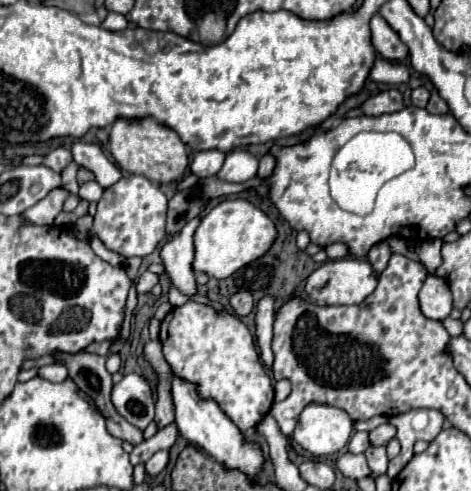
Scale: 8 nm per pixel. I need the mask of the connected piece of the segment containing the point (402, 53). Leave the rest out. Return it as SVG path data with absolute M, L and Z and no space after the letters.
M376 13L370 21L372 45L388 61L402 61L408 57L408 47L400 41L396 31Z

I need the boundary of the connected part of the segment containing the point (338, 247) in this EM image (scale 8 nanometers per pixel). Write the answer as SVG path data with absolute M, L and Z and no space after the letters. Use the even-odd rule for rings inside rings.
M334 243L325 248L327 258L331 260L344 258L349 255L349 249L344 243Z

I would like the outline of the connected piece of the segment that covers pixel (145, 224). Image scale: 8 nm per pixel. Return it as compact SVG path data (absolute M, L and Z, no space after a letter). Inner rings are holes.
M126 175L112 187L104 189L102 199L94 215L90 229L92 237L98 237L106 249L130 259L150 255L162 241L166 241L166 195L144 175Z

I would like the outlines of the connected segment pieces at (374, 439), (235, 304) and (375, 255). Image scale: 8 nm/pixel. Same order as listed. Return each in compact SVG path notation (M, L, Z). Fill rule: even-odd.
M384 423L384 425L376 427L374 431L370 431L370 443L372 443L374 447L386 445L394 435L396 435L396 427L394 427L392 423Z
M240 291L240 293L232 295L230 297L230 305L236 311L236 315L240 315L240 317L250 315L252 309L254 309L254 301L252 301L252 295L248 291Z
M380 241L380 243L376 243L372 249L370 249L370 253L368 253L368 263L372 265L372 269L374 269L374 273L376 275L380 275L382 271L384 271L384 267L388 265L388 259L390 259L390 247L386 245L386 241Z

